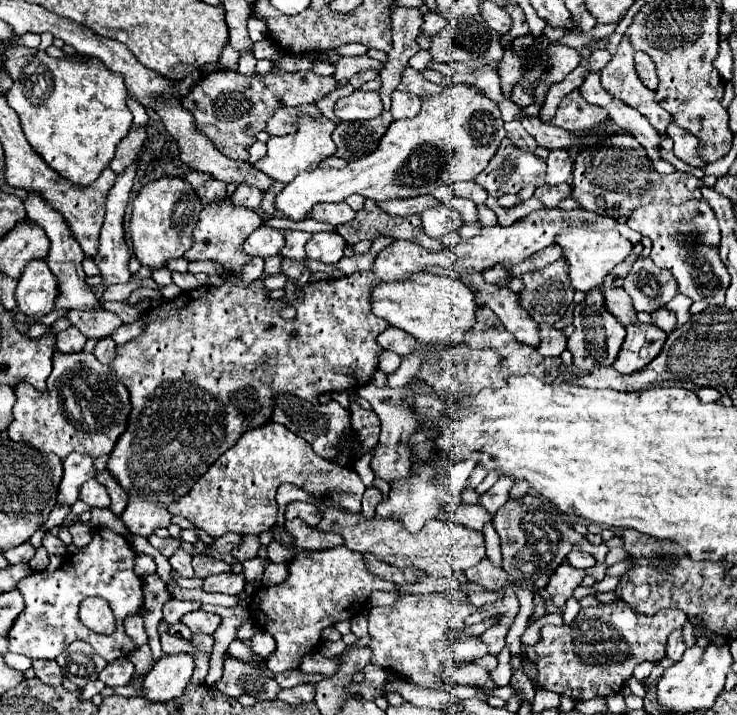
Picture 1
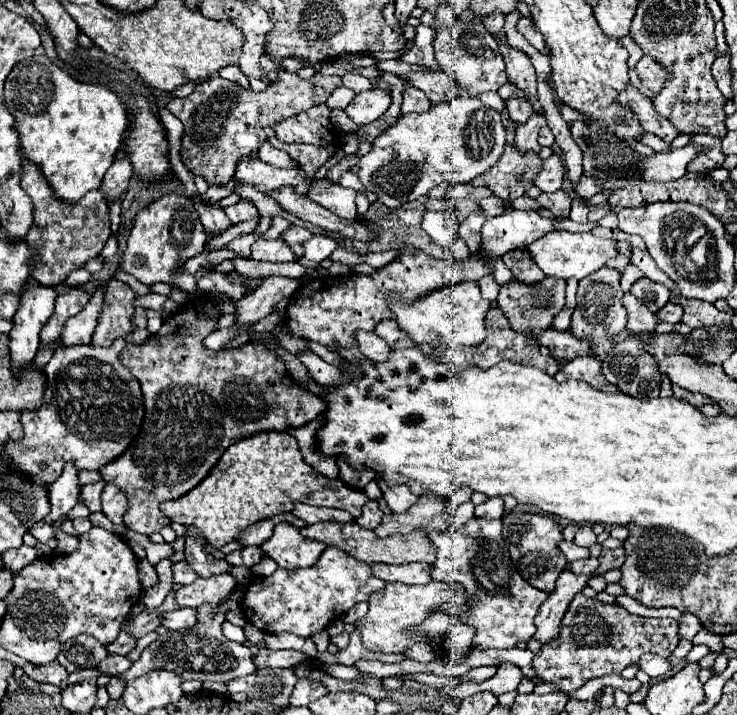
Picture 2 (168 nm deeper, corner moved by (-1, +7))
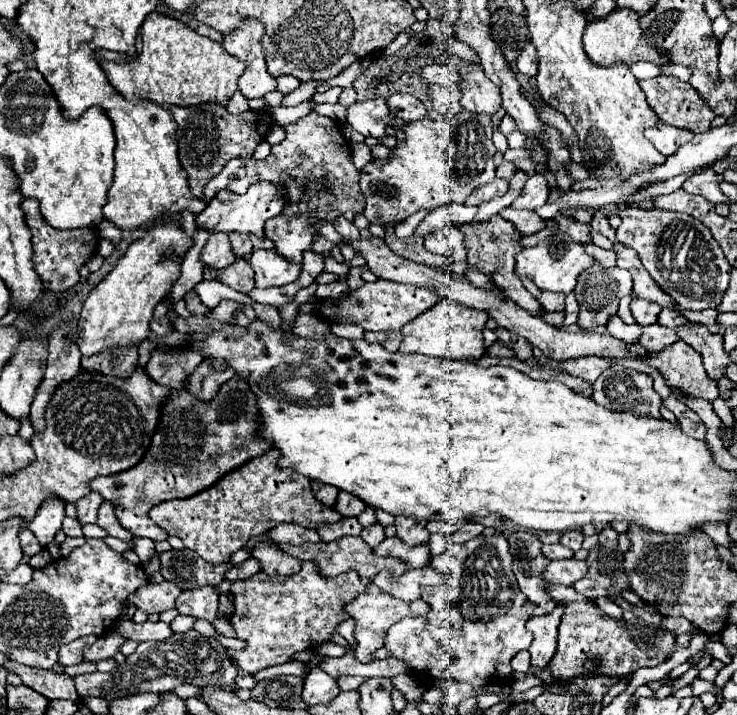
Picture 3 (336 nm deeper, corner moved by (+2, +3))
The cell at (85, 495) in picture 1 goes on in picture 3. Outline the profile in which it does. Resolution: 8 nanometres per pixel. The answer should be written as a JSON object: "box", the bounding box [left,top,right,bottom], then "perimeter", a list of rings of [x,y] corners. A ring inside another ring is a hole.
{"box":[76,492,102,526],"perimeter":[[[90,492],[88,498],[82,498],[82,500],[76,504],[76,510],[78,510],[78,522],[80,522],[82,526],[84,526],[84,524],[94,524],[94,522],[96,522],[96,514],[98,514],[100,504],[102,504],[100,494]]]}

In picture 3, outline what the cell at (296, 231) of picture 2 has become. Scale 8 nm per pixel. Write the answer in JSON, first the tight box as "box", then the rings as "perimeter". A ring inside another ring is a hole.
{"box":[204,110,365,264],"perimeter":[[[310,110],[310,114],[306,114],[298,122],[284,126],[284,130],[284,142],[272,146],[268,158],[256,160],[248,156],[230,160],[224,170],[204,186],[204,202],[212,202],[212,198],[220,190],[244,194],[248,190],[248,180],[280,182],[286,189],[290,202],[280,215],[266,222],[264,232],[276,244],[280,256],[294,264],[300,264],[302,252],[312,248],[312,240],[316,240],[318,232],[318,228],[308,220],[314,217],[333,223],[338,216],[344,216],[352,222],[354,216],[364,210],[365,198],[360,194],[360,172],[352,164],[352,152],[348,148],[350,144],[332,118],[320,116],[316,110]]]}

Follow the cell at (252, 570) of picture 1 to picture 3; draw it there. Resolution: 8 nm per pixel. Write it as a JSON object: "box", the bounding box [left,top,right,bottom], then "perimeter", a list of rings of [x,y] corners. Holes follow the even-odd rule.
{"box":[280,538,404,580],"perimeter":[[[342,538],[340,542],[320,542],[320,544],[302,544],[302,546],[286,546],[280,548],[284,550],[288,556],[298,558],[302,562],[312,560],[318,566],[318,574],[324,578],[332,578],[332,576],[340,576],[342,572],[354,570],[360,576],[364,576],[362,580],[372,580],[368,576],[376,576],[380,570],[390,570],[390,574],[396,578],[400,574],[404,574],[404,566],[400,566],[400,562],[396,562],[394,558],[376,558],[376,554],[372,552],[372,548],[362,540],[362,538]]]}

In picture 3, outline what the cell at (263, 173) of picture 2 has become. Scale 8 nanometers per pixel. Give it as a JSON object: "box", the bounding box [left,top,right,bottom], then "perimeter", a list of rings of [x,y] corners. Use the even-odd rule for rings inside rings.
{"box":[196,182,288,240],"perimeter":[[[258,182],[248,188],[246,194],[220,194],[220,198],[214,198],[204,212],[196,216],[196,226],[204,228],[208,232],[224,232],[224,234],[244,234],[244,236],[256,236],[264,240],[264,224],[268,218],[280,214],[286,208],[288,200],[284,194],[284,188],[280,184],[270,184],[270,182]]]}

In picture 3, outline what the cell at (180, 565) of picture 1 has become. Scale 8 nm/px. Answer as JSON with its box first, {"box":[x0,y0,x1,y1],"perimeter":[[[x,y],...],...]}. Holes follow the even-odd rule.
{"box":[128,582,182,614],"perimeter":[[[172,582],[146,584],[140,590],[136,590],[128,600],[146,614],[162,614],[174,608],[174,600],[180,592],[182,590],[178,586],[172,586]]]}

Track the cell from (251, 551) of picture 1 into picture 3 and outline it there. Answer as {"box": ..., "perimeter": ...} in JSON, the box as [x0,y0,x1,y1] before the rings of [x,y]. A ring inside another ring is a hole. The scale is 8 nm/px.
{"box":[224,558,260,582],"perimeter":[[[248,558],[246,562],[242,562],[242,564],[234,566],[232,570],[228,570],[228,572],[224,574],[224,578],[226,578],[226,580],[232,580],[232,582],[236,582],[236,580],[248,580],[248,578],[252,578],[258,570],[260,570],[260,564],[258,564],[254,558]]]}

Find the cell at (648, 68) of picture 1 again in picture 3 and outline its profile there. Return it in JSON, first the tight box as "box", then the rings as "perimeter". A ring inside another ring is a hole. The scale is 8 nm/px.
{"box":[640,76,716,132],"perimeter":[[[656,76],[648,82],[640,80],[640,88],[644,90],[648,104],[652,106],[652,110],[658,114],[658,118],[664,124],[676,126],[676,128],[686,128],[690,132],[706,132],[708,128],[712,128],[712,120],[716,118],[716,114],[708,108],[704,98],[688,82],[680,82],[674,76]]]}

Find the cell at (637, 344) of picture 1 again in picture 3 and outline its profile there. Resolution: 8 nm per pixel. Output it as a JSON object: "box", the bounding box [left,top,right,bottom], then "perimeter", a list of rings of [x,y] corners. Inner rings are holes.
{"box":[592,364,662,418],"perimeter":[[[612,364],[596,380],[592,400],[614,412],[662,418],[662,398],[652,388],[652,378],[620,364]]]}

